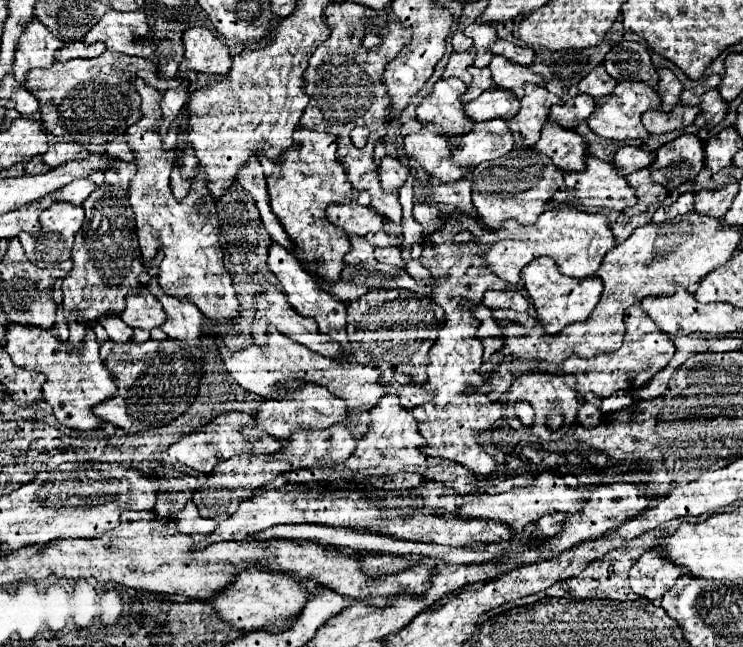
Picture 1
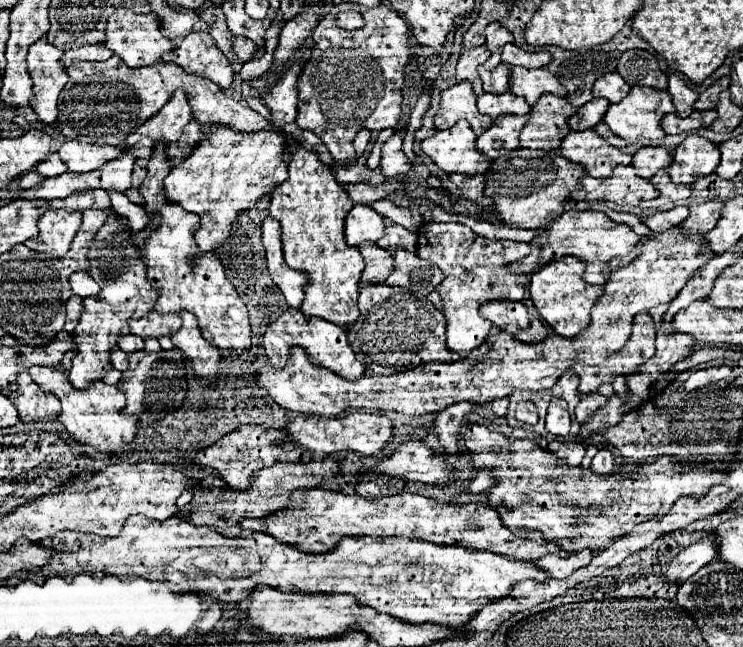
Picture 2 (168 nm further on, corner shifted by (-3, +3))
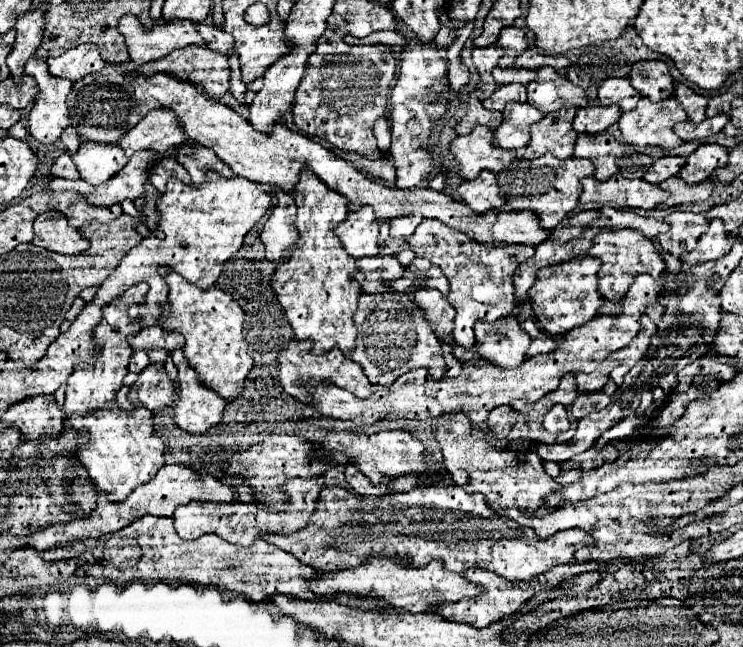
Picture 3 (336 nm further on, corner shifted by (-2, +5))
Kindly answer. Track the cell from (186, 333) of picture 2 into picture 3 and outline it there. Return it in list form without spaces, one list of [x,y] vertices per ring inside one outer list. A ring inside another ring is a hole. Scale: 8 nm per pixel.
[[[182,349],[172,351],[172,359],[178,369],[180,391],[174,401],[174,423],[190,435],[204,435],[222,421],[224,401],[198,381],[196,371],[186,363]]]

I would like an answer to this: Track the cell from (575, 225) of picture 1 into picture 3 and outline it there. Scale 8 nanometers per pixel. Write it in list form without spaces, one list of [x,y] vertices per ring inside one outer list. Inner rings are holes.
[[[602,229],[596,235],[596,241],[594,241],[592,249],[588,251],[588,255],[602,259],[602,267],[598,273],[598,291],[602,293],[602,297],[606,297],[608,301],[616,301],[616,303],[620,303],[620,299],[628,293],[628,287],[636,275],[648,273],[654,279],[658,279],[666,271],[666,263],[660,257],[660,253],[656,251],[654,243],[648,237],[640,235],[640,231]]]

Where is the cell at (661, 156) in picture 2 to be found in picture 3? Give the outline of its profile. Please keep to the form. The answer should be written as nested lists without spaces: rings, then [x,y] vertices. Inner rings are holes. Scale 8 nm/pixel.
[[[660,157],[660,159],[656,159],[656,161],[652,163],[652,167],[646,171],[644,181],[658,185],[658,183],[666,181],[668,177],[678,175],[682,167],[684,167],[684,157]]]

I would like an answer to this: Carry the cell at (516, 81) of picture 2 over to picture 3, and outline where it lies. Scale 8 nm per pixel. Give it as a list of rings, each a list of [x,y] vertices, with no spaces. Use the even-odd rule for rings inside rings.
[[[552,67],[538,69],[538,79],[528,83],[528,103],[540,109],[544,115],[558,111],[560,107],[588,107],[588,97],[582,87],[570,83],[564,75]]]

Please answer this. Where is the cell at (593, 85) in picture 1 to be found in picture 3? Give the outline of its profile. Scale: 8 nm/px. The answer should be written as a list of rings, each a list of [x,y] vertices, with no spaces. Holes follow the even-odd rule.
[[[606,79],[598,87],[598,103],[608,107],[608,105],[618,105],[624,111],[632,111],[642,95],[630,85],[628,79]]]

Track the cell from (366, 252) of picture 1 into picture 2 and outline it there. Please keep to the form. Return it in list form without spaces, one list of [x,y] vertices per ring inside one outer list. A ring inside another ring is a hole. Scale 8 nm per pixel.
[[[361,245],[359,251],[365,259],[365,269],[363,269],[361,281],[365,281],[365,283],[383,283],[393,269],[391,253],[377,247],[377,245]]]

